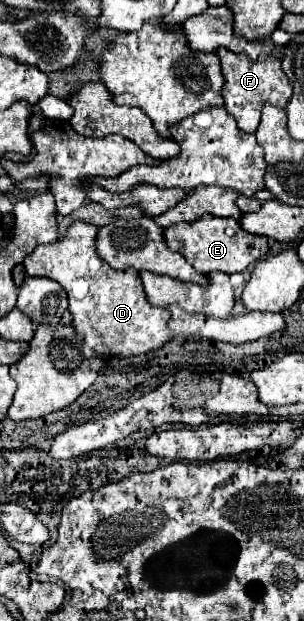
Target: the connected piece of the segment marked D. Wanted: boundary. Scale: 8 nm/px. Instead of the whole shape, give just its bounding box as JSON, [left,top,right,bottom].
[23,221,175,372]

